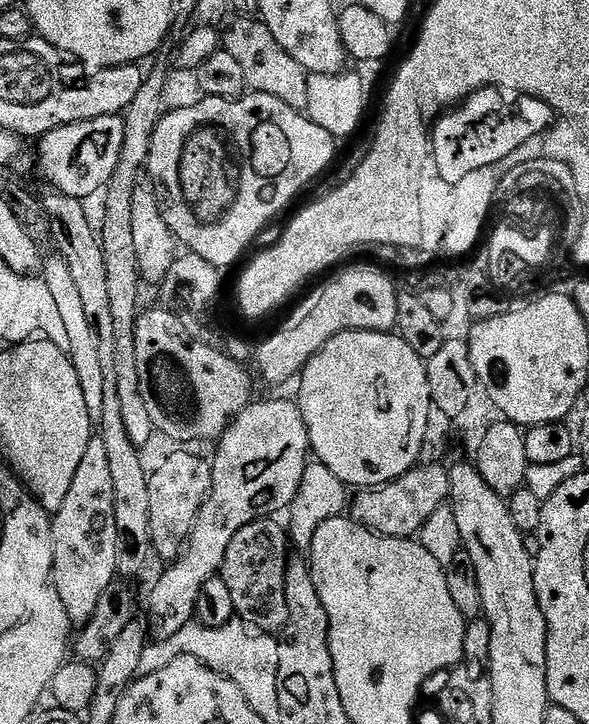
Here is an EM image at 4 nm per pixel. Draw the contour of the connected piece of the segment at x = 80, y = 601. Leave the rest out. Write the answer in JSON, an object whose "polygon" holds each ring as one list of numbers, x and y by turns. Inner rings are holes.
{"polygon":[[94,438,90,446,86,446,86,455,74,473,74,486,70,486,62,510,58,510,51,521,54,562,50,584,56,587,54,594,62,598,62,606,66,606,66,614,73,626,83,626,94,614,99,599,113,587,112,579,118,576,113,476,101,438]]}

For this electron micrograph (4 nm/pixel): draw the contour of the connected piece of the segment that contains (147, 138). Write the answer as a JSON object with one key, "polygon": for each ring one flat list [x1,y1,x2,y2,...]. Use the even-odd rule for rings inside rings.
{"polygon":[[156,68,152,73,149,71,144,77,142,90,138,90,134,102,130,102,130,106,122,114,124,117,122,155,118,157,118,166,110,178,108,187,103,189,104,221,98,224,100,245,106,258,106,283,110,298,111,320,114,321,115,371,118,378,119,404,122,405,126,432,137,446,147,442,153,426,150,422,150,413,146,411,146,401,142,398,142,386,138,386,138,358,134,358,136,317,142,311,142,305,140,305,142,279,131,230,131,198,137,185,141,183,140,172,142,176,150,154,150,142,154,138,158,122,166,114,163,90,169,73,168,68]]}

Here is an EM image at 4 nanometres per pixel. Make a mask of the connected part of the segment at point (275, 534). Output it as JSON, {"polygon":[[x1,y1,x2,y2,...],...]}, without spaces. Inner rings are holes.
{"polygon":[[265,518,250,522,250,526,242,526,242,530,234,534,218,573,230,589,230,598,234,598,236,616,245,623,256,624,264,634,279,633,288,621,286,566,290,537,285,525,276,520,279,519]]}

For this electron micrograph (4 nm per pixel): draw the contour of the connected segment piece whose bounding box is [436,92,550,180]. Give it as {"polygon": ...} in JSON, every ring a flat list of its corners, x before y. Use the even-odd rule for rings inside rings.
{"polygon":[[482,92,478,96,471,94,469,98,470,102,462,106,458,114,450,116,448,120,444,119,436,132,436,156,446,180,458,180,470,172,472,166,476,168,496,160,498,156,504,156,514,144,528,138,532,132,540,132,550,120,550,112,534,100,522,100,512,120,502,100,494,92]]}

